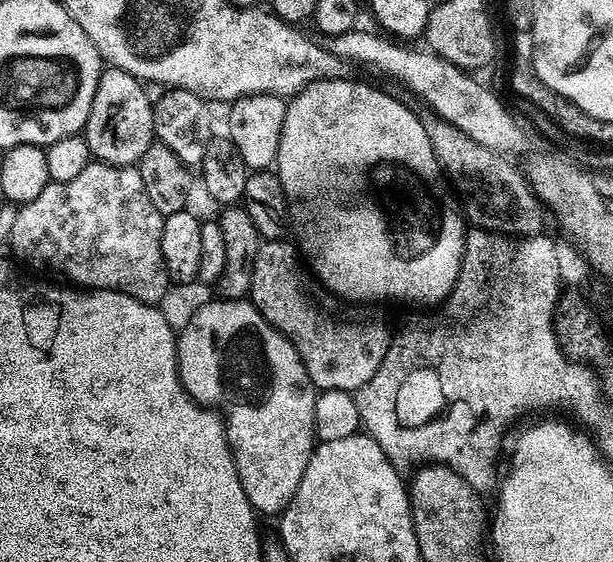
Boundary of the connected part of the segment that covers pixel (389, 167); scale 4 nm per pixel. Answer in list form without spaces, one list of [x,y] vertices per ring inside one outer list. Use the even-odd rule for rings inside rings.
[[[353,80],[312,81],[307,87],[300,89],[294,97],[288,98],[285,107],[275,172],[285,192],[285,200],[289,203],[292,228],[293,225],[297,228],[297,237],[301,240],[300,252],[303,254],[312,276],[334,298],[340,299],[342,302],[406,301],[409,305],[440,306],[455,287],[461,270],[461,260],[465,254],[467,221],[463,216],[462,206],[459,204],[458,198],[451,192],[450,186],[443,176],[443,170],[437,161],[435,151],[427,140],[427,131],[423,131],[423,123],[419,123],[416,112],[412,108],[409,110],[403,102],[396,101],[391,94],[384,93],[383,90],[376,89],[373,85],[364,85],[361,81]]]

